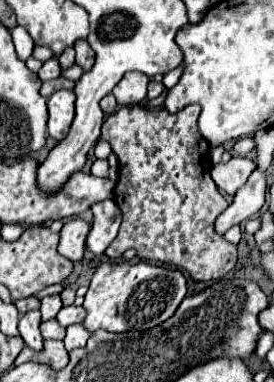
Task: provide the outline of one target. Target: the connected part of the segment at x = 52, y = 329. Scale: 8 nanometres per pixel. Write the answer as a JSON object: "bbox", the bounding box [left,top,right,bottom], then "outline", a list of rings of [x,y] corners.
{"bbox":[42,319,66,339],"outline":[[[50,319],[50,321],[42,323],[42,337],[44,339],[64,339],[66,329],[56,319]]]}

